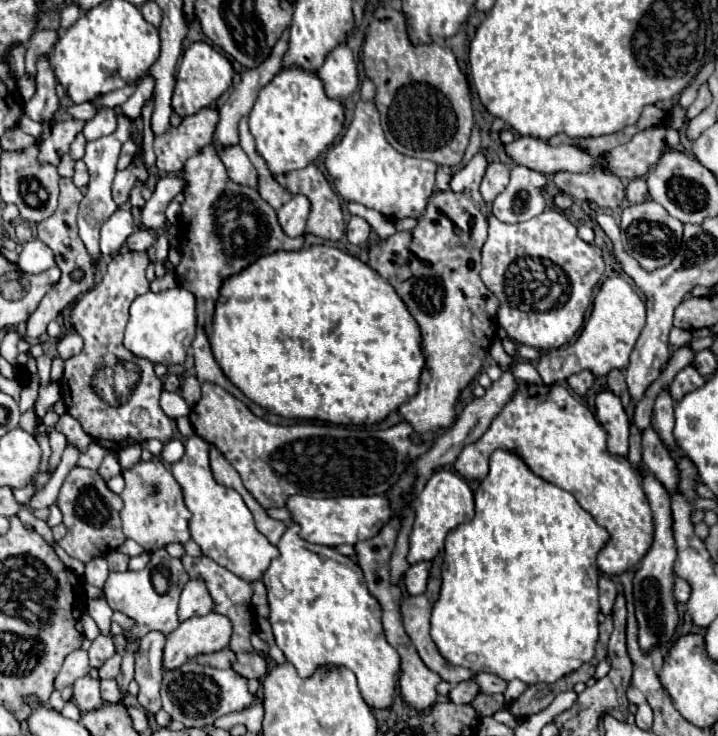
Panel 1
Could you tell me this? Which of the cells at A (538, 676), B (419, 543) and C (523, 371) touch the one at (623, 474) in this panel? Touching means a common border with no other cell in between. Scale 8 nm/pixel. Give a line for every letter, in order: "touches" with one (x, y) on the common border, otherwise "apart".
A: touches (557, 486)
B: touches (461, 476)
C: touches (530, 383)

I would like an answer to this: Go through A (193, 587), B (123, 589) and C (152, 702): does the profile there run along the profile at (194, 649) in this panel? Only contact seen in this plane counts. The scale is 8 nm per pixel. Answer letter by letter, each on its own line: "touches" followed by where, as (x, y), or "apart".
A: touches (196, 616)
B: touches (173, 630)
C: touches (162, 653)

